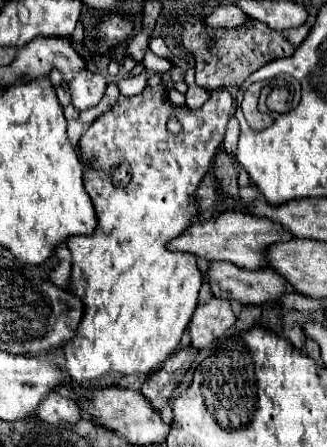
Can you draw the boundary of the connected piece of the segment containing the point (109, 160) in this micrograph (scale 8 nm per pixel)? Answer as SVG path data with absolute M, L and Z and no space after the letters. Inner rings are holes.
M153 74L153 76L149 78L149 82L147 82L147 88L145 88L141 94L137 94L137 96L119 96L119 100L115 102L115 106L113 106L109 112L105 112L103 116L99 116L99 118L87 128L87 132L81 136L79 146L77 146L77 148L79 148L79 158L81 158L81 162L85 162L85 164L89 166L89 168L85 170L85 190L87 190L87 194L91 196L91 200L93 200L93 204L95 204L95 212L97 212L97 218L99 218L99 226L95 228L95 232L93 232L91 236L75 236L75 238L69 238L69 240L67 240L67 248L69 248L71 254L73 254L71 292L77 294L77 296L83 300L83 304L85 304L85 316L83 316L83 320L81 320L81 324L79 324L79 328L77 328L77 336L75 336L69 344L63 345L65 360L67 360L67 366L65 366L65 368L67 368L67 374L69 374L77 384L81 384L83 380L87 380L87 382L97 382L99 378L103 378L105 374L111 374L111 372L149 374L149 372L151 372L153 368L157 368L157 366L175 350L175 346L179 344L181 334L183 334L183 330L187 328L187 324L189 324L189 320L191 320L191 316L193 316L193 312L195 312L195 308L197 308L197 296L199 296L199 288L201 288L201 284L203 284L203 272L201 272L201 268L199 268L199 256L191 256L189 252L171 252L171 250L167 248L167 244L169 244L175 236L181 236L181 234L183 234L193 222L197 222L197 218L199 218L199 210L197 210L193 192L199 188L203 176L209 172L209 168L211 168L215 156L217 156L219 150L221 150L223 134L225 134L227 124L229 124L229 120L231 120L231 110L233 110L233 98L226 88L214 90L207 102L205 102L199 110L191 110L191 108L187 108L187 106L175 108L175 106L165 98L165 84L163 84L161 74ZM171 116L175 116L175 118L181 122L181 126L183 126L183 130L181 130L179 134L171 134L171 132L167 130L167 120L169 120ZM123 162L127 162L127 164L131 166L131 180L129 180L129 184L119 186L119 184L115 184L115 182L111 180L111 170L117 168L117 166L123 164Z

